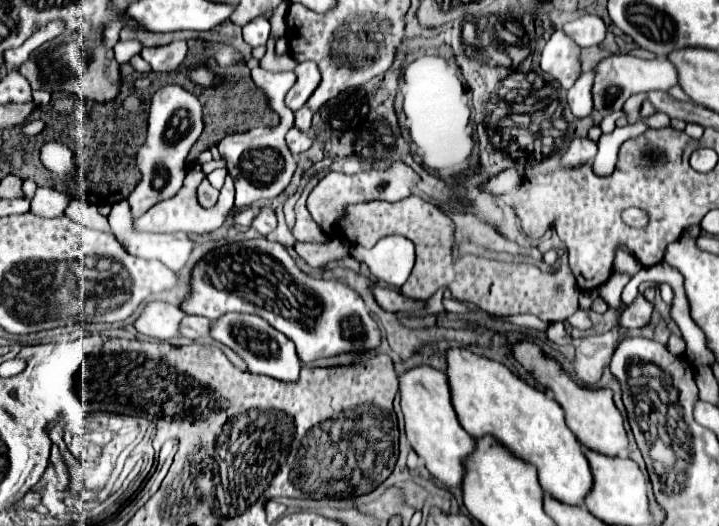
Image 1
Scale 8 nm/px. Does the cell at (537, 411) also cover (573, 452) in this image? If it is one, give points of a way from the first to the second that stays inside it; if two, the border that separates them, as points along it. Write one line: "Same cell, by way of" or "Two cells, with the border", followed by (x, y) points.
Same cell, by way of (565, 450)

